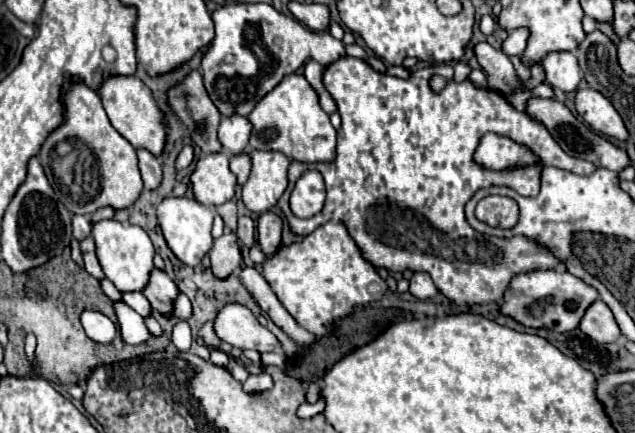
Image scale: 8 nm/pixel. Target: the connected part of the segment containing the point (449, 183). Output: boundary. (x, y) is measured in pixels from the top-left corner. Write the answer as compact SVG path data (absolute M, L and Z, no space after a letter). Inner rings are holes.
M344 56L344 58L340 58L340 60L332 62L332 64L328 64L326 70L324 70L322 82L324 82L324 88L328 90L328 94L334 98L334 102L336 102L336 106L338 106L338 114L340 114L340 118L342 118L342 124L340 124L340 128L338 128L336 158L334 158L332 162L326 162L326 164L320 164L320 162L316 162L316 164L310 164L310 162L290 162L290 168L288 168L288 188L286 188L286 192L282 194L282 198L278 200L278 208L282 210L284 218L288 220L290 230L292 230L294 234L298 234L298 236L308 236L308 234L314 232L320 224L326 224L326 222L330 222L330 220L342 222L342 224L348 228L350 238L358 244L358 248L360 248L364 260L370 262L374 268L386 268L386 270L390 270L390 272L404 272L404 270L410 270L410 272L428 272L428 274L432 276L436 288L438 288L446 298L450 298L452 302L456 302L456 304L490 304L490 302L502 300L504 290L508 288L510 280L512 280L516 274L528 272L528 270L536 270L536 268L540 268L540 270L554 268L554 266L558 264L558 260L556 260L546 248L542 248L540 244L536 244L536 242L528 240L528 238L522 238L522 236L514 236L514 238L510 238L510 240L508 240L508 238L496 238L496 236L488 236L488 238L486 238L486 236L474 232L472 226L466 222L466 218L464 218L464 204L466 204L466 202L470 200L470 196L474 196L474 192L478 192L480 188L488 188L490 184L494 184L494 186L508 186L508 188L514 188L516 192L520 192L522 196L536 196L536 194L538 194L538 188L540 188L540 170L538 170L538 168L514 168L514 170L506 170L506 172L490 172L490 170L480 168L480 166L472 160L472 154L474 154L474 150L476 150L480 138L482 138L486 132L496 132L496 134L508 136L508 138L512 138L512 140L516 140L516 142L520 142L520 144L530 146L530 148L540 156L540 160L542 160L544 164L556 166L556 168L562 168L562 170L568 170L568 172L574 172L574 174L592 174L592 172L596 170L596 166L594 166L592 162L584 162L584 160L580 160L580 158L568 156L568 154L560 148L560 144L552 138L552 134L548 134L548 130L546 130L540 122L532 120L526 112L518 112L500 92L476 88L470 80L464 80L464 82L456 84L456 82L452 82L452 74L454 74L454 70L452 70L450 64L430 64L430 66L426 66L426 68L414 70L414 72L410 74L410 78L400 80L400 78L394 78L394 76L388 76L388 74L380 74L380 72L376 72L370 64L366 64L364 60L350 58L350 56ZM432 74L442 74L444 78L448 78L446 88L444 88L440 94L434 94L434 92L430 90L430 86L428 86L428 80L430 80ZM304 170L318 170L318 172L324 176L324 182L326 182L326 204L324 204L324 210L322 210L318 216L312 216L312 218L308 218L308 220L296 218L296 216L290 212L290 208L288 208L288 196L290 196L290 192L292 192L292 188L294 188L294 180L298 180L300 174L302 174Z

